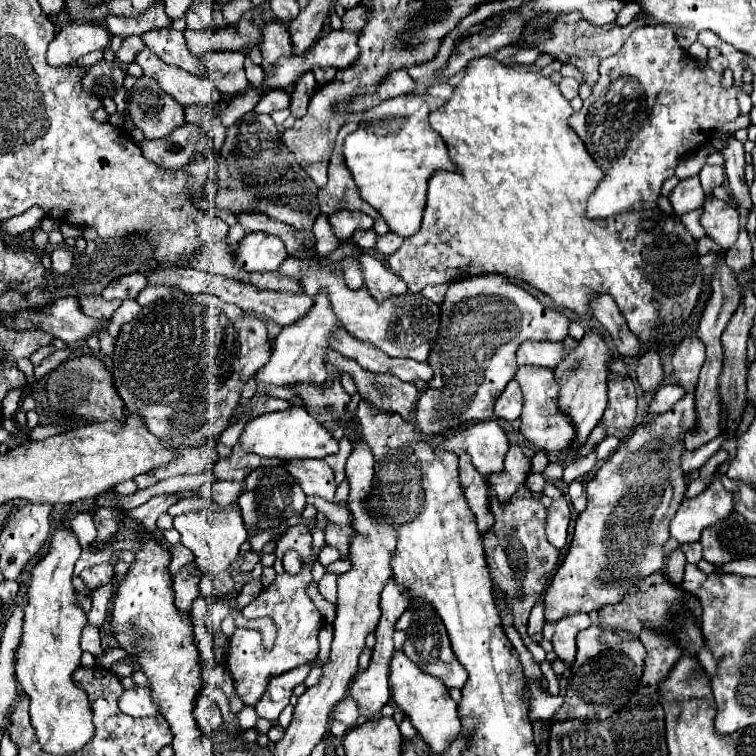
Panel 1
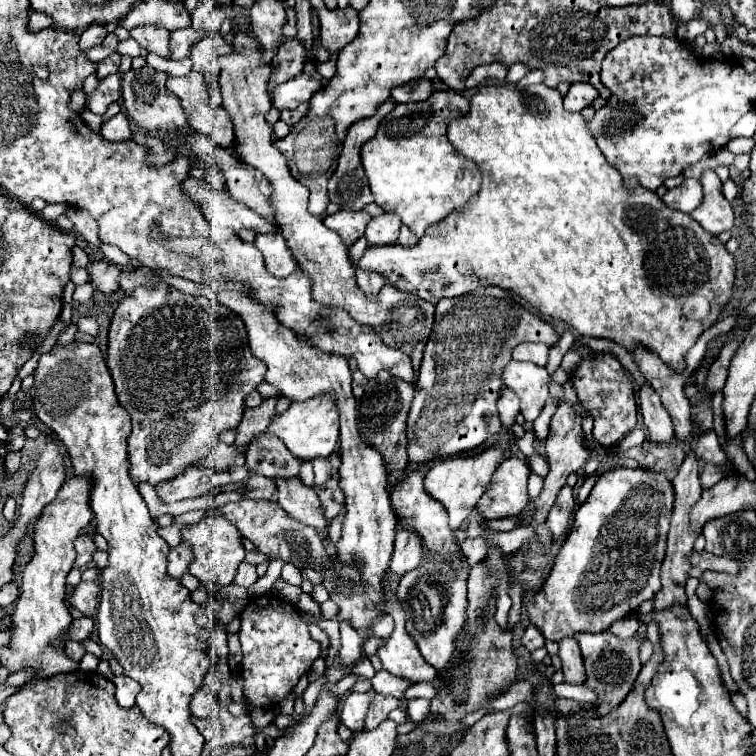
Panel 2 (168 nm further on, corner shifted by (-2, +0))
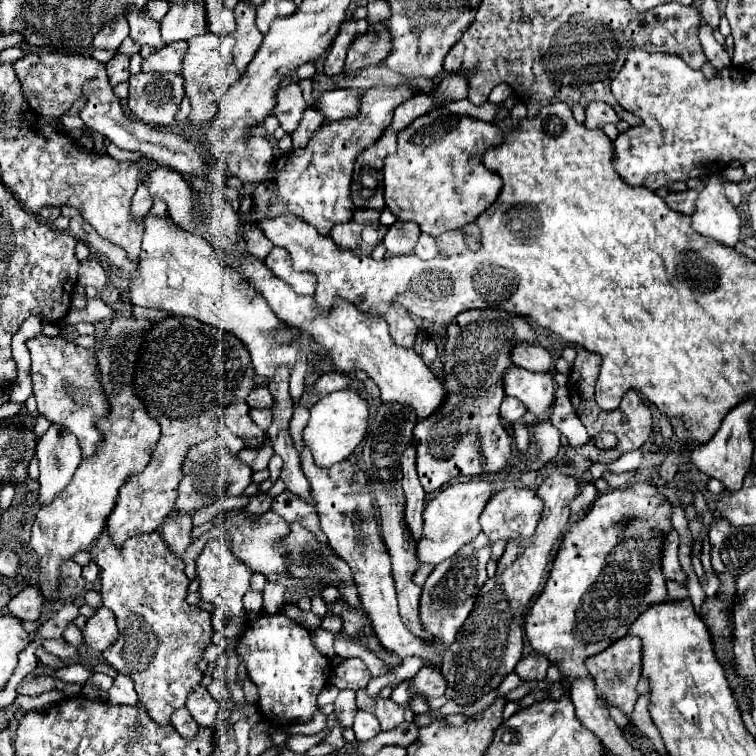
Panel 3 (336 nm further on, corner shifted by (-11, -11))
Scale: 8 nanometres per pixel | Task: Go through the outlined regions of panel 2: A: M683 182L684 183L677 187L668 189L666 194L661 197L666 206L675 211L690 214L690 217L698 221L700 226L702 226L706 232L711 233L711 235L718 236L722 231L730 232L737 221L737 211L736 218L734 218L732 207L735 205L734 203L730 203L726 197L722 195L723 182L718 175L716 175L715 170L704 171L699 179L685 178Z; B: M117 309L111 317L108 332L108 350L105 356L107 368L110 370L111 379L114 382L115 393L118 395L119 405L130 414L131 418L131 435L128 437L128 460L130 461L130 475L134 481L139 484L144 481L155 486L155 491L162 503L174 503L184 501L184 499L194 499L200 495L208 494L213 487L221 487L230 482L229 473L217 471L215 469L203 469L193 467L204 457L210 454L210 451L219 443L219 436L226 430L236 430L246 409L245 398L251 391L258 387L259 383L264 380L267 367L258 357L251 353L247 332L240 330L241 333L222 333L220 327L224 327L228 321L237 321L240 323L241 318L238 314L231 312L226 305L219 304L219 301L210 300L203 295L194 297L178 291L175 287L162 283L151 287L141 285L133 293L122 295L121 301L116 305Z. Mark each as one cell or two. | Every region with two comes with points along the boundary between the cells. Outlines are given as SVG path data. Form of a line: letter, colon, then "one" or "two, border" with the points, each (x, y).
A: two, border (699, 179), (703, 197), (691, 214)
B: two, border (192, 466), (190, 465), (183, 472), (167, 480), (160, 481), (155, 486)

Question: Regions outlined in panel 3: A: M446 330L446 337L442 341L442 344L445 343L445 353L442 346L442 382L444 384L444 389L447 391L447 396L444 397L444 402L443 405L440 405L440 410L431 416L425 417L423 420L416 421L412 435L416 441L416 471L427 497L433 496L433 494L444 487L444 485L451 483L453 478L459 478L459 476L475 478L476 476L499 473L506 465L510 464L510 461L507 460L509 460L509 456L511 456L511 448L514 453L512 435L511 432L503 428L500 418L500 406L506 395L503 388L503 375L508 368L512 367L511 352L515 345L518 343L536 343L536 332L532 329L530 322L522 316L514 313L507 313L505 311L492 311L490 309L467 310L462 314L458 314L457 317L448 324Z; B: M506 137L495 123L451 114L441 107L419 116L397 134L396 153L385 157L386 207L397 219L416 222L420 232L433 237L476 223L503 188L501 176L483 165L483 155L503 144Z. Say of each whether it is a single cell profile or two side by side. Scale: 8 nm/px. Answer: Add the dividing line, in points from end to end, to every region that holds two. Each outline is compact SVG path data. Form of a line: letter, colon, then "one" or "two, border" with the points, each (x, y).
A: one
B: one

